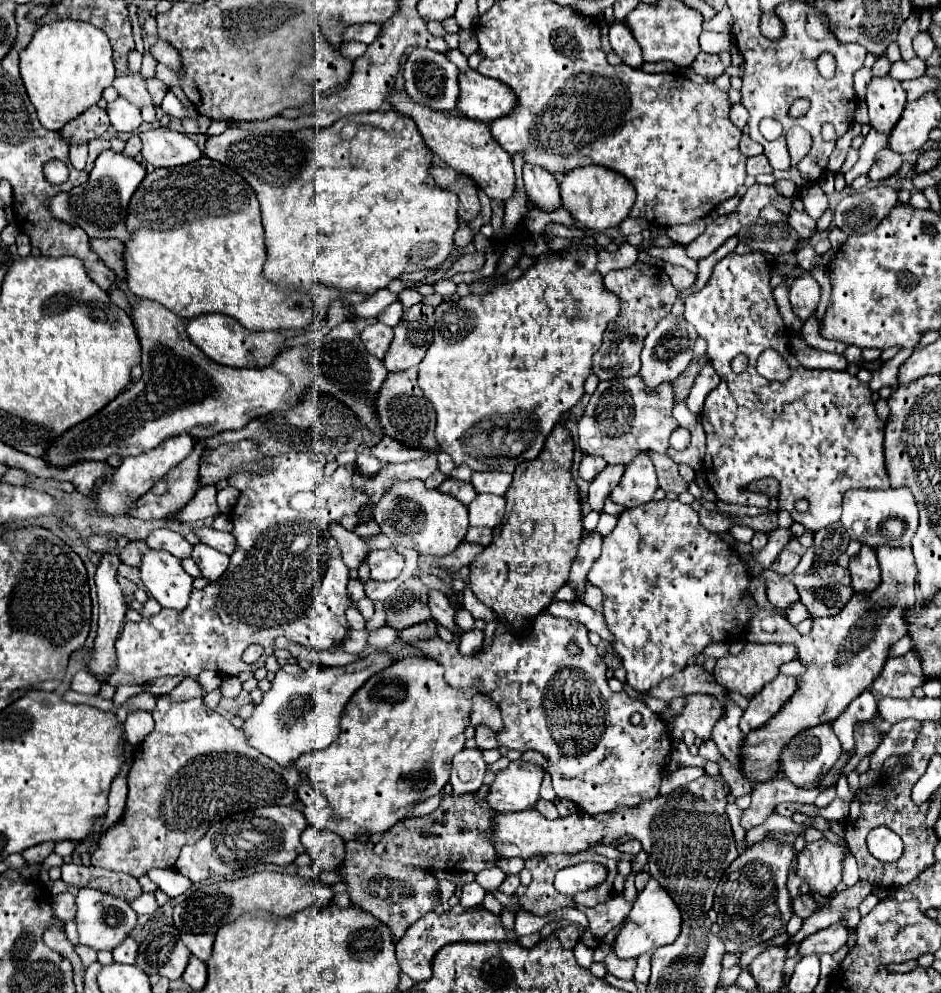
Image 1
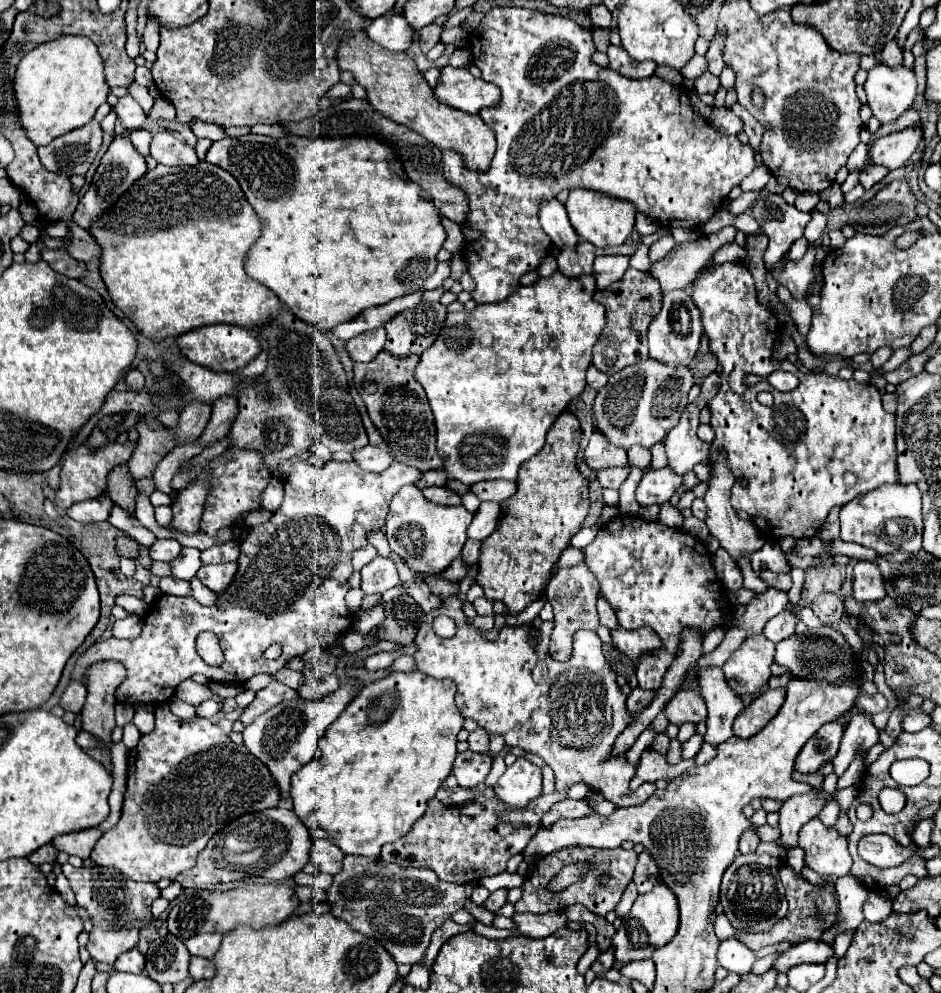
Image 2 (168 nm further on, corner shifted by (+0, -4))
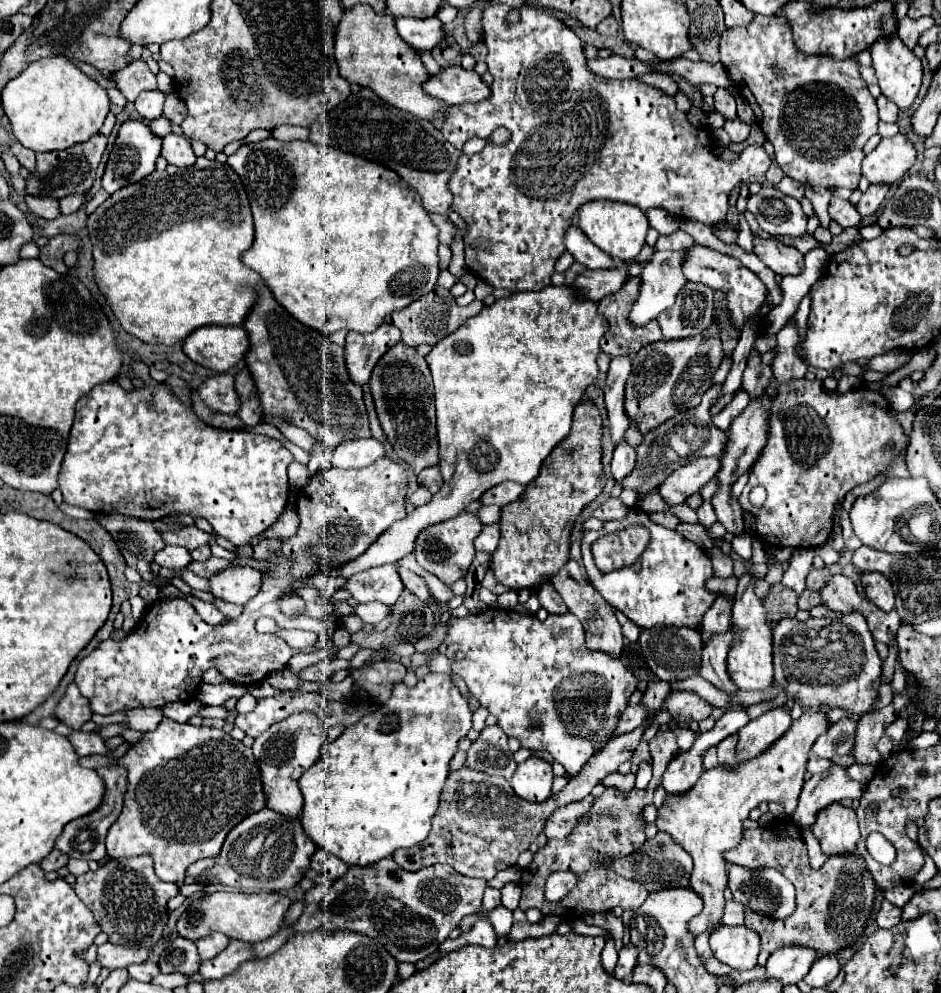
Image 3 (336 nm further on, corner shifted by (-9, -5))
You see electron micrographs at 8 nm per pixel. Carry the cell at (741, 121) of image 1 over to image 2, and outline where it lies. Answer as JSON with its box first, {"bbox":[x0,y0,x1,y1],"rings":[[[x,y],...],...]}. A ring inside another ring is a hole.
{"bbox":[711,108,743,134],"rings":[[[715,108],[711,112],[711,126],[721,134],[739,134],[743,130],[743,122],[727,108]]]}

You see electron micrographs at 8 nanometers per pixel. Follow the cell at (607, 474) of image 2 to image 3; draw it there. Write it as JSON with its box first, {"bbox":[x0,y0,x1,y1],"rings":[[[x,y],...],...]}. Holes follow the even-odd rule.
{"bbox":[612,443,636,481],"rings":[[[622,443],[614,449],[614,457],[612,457],[612,477],[614,481],[622,481],[622,477],[626,477],[626,473],[630,473],[630,469],[634,469],[636,465],[636,453],[628,443]]]}

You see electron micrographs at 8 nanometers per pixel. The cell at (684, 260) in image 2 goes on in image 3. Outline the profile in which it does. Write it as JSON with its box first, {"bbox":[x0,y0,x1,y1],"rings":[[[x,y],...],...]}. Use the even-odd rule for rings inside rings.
{"bbox":[630,251,686,325],"rings":[[[656,251],[644,265],[640,295],[630,313],[634,325],[644,325],[670,309],[678,291],[686,285],[682,265],[684,251]]]}

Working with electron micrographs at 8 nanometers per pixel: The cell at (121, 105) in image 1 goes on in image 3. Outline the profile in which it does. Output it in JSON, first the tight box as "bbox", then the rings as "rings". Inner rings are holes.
{"bbox":[134,91,164,121],"rings":[[[144,91],[134,101],[134,107],[144,121],[160,119],[162,117],[162,105],[164,105],[164,93],[162,91]]]}

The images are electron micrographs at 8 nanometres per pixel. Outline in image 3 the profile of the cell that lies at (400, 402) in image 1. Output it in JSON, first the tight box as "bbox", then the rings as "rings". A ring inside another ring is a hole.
{"bbox":[370,343,438,473],"rings":[[[396,343],[386,355],[376,363],[370,377],[370,391],[376,403],[376,413],[380,425],[394,447],[396,455],[406,461],[414,473],[420,473],[426,467],[438,465],[438,439],[436,439],[436,409],[434,409],[434,391],[432,377],[426,365],[426,355],[430,345],[406,347]]]}

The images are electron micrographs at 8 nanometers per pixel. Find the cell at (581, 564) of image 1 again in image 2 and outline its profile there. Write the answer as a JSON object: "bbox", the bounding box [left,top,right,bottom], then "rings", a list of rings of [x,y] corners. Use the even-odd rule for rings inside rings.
{"bbox":[547,562,599,662],"rings":[[[581,562],[575,568],[561,568],[553,580],[547,586],[547,600],[553,606],[555,612],[555,628],[551,634],[551,646],[549,654],[553,660],[565,662],[571,658],[573,650],[573,636],[577,630],[597,630],[599,628],[599,614],[597,614],[597,598],[599,598],[599,588],[595,576],[589,572],[589,568]]]}

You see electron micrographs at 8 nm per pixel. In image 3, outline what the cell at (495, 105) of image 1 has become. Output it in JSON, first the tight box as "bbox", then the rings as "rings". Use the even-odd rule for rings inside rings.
{"bbox":[424,65,490,107],"rings":[[[450,65],[436,77],[430,77],[424,83],[424,91],[446,101],[450,107],[468,101],[486,101],[486,97],[490,97],[490,87],[482,81],[482,77],[476,71],[462,69],[460,65]]]}

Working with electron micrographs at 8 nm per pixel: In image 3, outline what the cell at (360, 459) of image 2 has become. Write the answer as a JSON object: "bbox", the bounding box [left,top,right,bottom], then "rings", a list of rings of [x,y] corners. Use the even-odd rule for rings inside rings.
{"bbox":[332,437,386,469],"rings":[[[374,437],[352,439],[352,441],[344,441],[342,445],[338,445],[332,457],[332,465],[340,469],[358,469],[358,467],[366,467],[378,461],[380,457],[386,457],[386,449],[378,439]]]}

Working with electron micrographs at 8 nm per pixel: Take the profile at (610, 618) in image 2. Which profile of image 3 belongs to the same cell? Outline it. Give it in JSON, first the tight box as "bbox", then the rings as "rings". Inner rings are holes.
{"bbox":[616,611,640,643],"rings":[[[616,611],[616,617],[618,617],[618,621],[620,621],[620,625],[622,625],[622,635],[626,637],[626,639],[630,639],[632,643],[634,641],[638,641],[638,635],[640,635],[640,627],[638,625],[634,625],[622,611]]]}

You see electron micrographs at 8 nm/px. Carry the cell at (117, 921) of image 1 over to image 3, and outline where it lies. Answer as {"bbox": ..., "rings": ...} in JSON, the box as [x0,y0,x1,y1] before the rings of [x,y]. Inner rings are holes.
{"bbox":[98,941,150,969],"rings":[[[108,941],[98,947],[98,961],[102,967],[120,969],[120,967],[128,967],[130,963],[146,961],[148,953],[150,949],[130,949],[130,947],[120,947]]]}

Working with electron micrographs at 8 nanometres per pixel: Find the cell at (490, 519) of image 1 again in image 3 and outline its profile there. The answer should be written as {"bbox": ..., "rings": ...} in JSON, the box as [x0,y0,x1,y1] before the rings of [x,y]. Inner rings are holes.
{"bbox":[474,523,500,553],"rings":[[[494,523],[494,525],[486,525],[480,535],[476,537],[474,545],[476,545],[476,551],[486,551],[486,553],[494,553],[496,547],[498,547],[498,539],[500,539],[500,525]]]}

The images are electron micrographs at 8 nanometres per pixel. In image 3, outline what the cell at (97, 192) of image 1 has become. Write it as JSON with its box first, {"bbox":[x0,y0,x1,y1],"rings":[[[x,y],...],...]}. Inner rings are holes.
{"bbox":[102,121,162,195],"rings":[[[126,121],[120,127],[114,149],[110,153],[110,159],[108,159],[104,177],[102,177],[102,189],[112,195],[112,193],[120,191],[122,187],[130,185],[132,181],[140,181],[146,175],[150,175],[156,169],[156,159],[160,157],[160,145],[162,145],[162,141],[152,135],[152,131],[148,129],[148,125],[144,121]]]}

